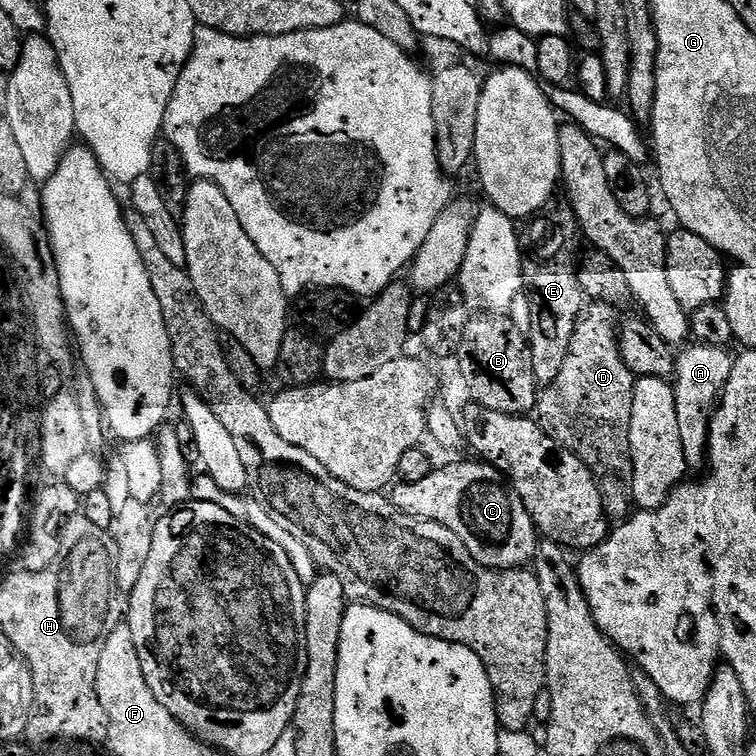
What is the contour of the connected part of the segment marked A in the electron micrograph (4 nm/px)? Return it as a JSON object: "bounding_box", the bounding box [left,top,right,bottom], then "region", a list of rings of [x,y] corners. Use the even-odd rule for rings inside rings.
{"bounding_box":[674,342,734,470],"region":[[[699,342],[689,343],[683,351],[676,357],[674,377],[678,432],[682,434],[682,452],[689,469],[696,470],[700,467],[703,469],[707,465],[712,418],[716,415],[717,407],[723,397],[724,387],[730,382],[734,356],[728,348],[719,348]]]}

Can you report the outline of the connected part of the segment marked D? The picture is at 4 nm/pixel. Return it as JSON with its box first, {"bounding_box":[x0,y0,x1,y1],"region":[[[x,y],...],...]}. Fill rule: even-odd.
{"bounding_box":[534,302,637,522],"region":[[[599,302],[589,303],[581,310],[578,322],[574,326],[574,338],[570,338],[570,354],[566,354],[566,363],[558,373],[558,378],[554,378],[554,382],[547,384],[539,393],[534,416],[547,436],[573,452],[592,471],[600,487],[605,510],[613,521],[620,522],[634,508],[634,462],[630,450],[630,418],[634,410],[637,377],[628,369],[620,353],[616,312],[617,309],[613,305]]]}

